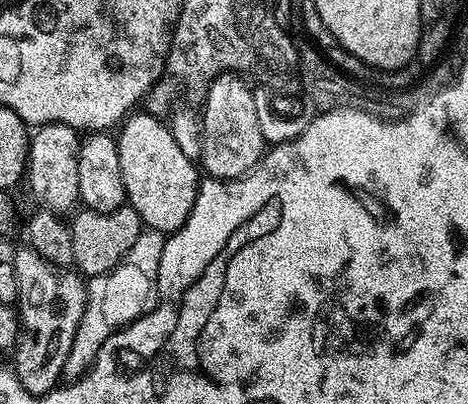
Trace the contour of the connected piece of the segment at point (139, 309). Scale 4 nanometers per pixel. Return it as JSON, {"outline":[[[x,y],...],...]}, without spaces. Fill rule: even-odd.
{"outline":[[[142,229],[139,237],[135,237],[135,245],[131,245],[131,249],[119,265],[115,265],[106,275],[88,276],[87,287],[92,294],[85,300],[85,312],[80,317],[71,351],[67,355],[63,373],[66,380],[78,379],[88,371],[90,365],[93,364],[95,340],[106,339],[114,331],[135,322],[151,310],[151,297],[157,294],[159,261],[163,257],[166,238],[164,231]]]}

